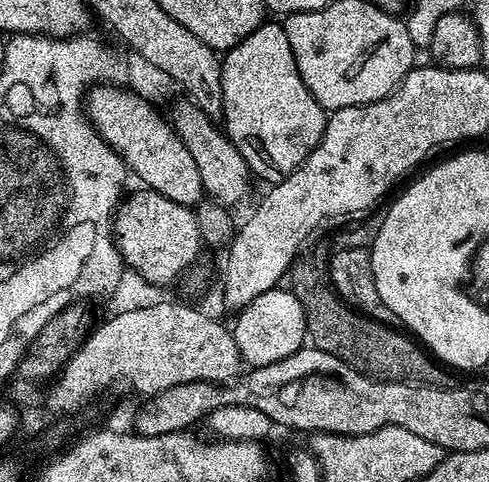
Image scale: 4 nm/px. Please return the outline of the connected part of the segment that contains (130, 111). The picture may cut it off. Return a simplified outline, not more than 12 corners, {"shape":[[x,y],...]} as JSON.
{"shape":[[94,85],[89,122],[148,190],[195,208],[199,168],[136,90]]}

